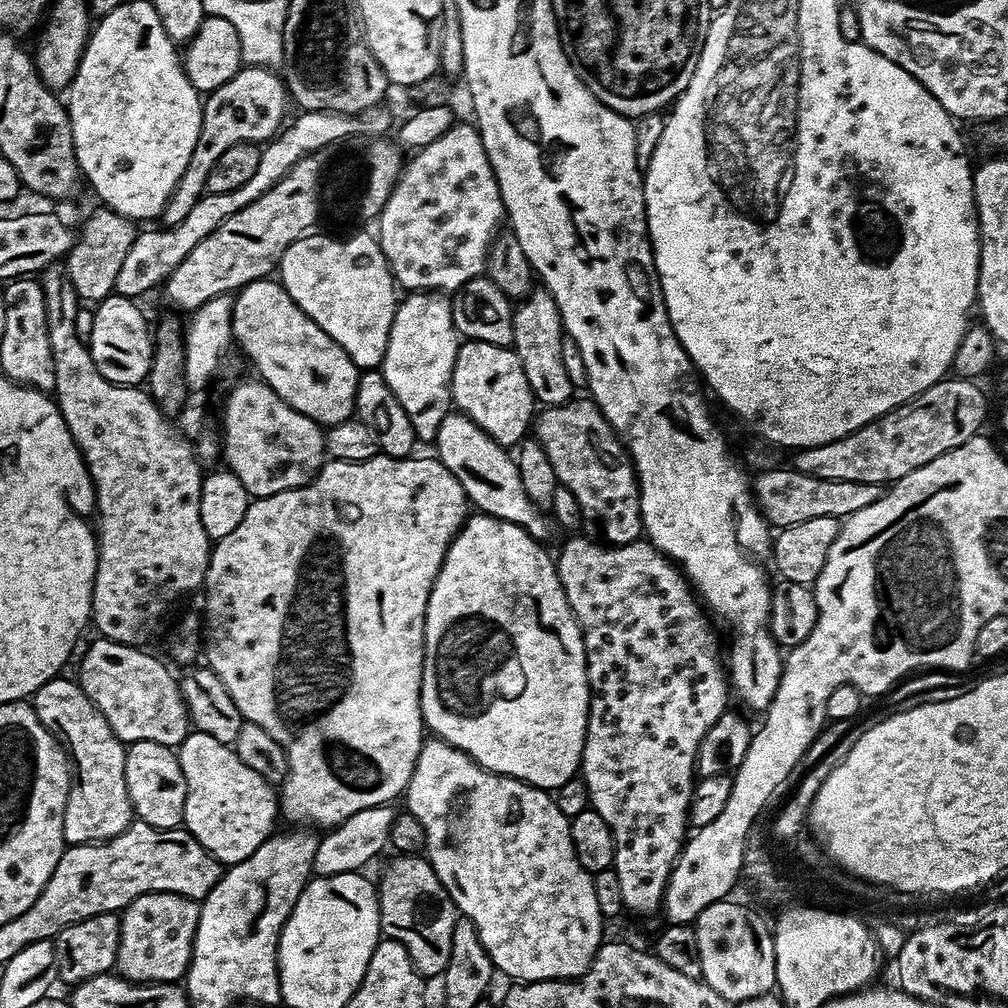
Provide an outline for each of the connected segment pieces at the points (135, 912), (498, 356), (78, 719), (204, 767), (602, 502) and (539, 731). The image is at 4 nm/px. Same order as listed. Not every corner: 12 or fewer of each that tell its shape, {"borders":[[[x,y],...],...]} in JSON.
{"borders":[[[151,892],[120,916],[115,971],[135,984],[188,974],[200,906]],[[464,340],[455,411],[494,442],[529,435],[538,401],[512,348]],[[75,679],[30,700],[70,761],[64,843],[134,819],[126,748]],[[189,731],[183,827],[221,862],[250,858],[277,789],[235,747]],[[591,399],[545,407],[534,438],[583,527],[641,539],[640,488]],[[469,515],[424,623],[435,739],[577,779],[584,636],[553,553]]]}

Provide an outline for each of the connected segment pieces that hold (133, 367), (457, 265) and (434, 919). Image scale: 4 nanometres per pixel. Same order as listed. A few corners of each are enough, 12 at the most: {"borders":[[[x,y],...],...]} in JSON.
{"borders":[[[113,294],[86,343],[102,378],[140,386],[154,336],[135,299]],[[480,131],[413,151],[379,214],[409,293],[485,275],[506,220]],[[423,855],[378,879],[380,931],[443,977],[456,903]]]}

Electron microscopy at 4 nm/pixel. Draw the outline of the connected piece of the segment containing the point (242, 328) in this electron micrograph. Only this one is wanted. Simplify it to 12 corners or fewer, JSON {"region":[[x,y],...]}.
{"region":[[276,278],[235,293],[232,339],[298,414],[353,419],[361,369]]}

